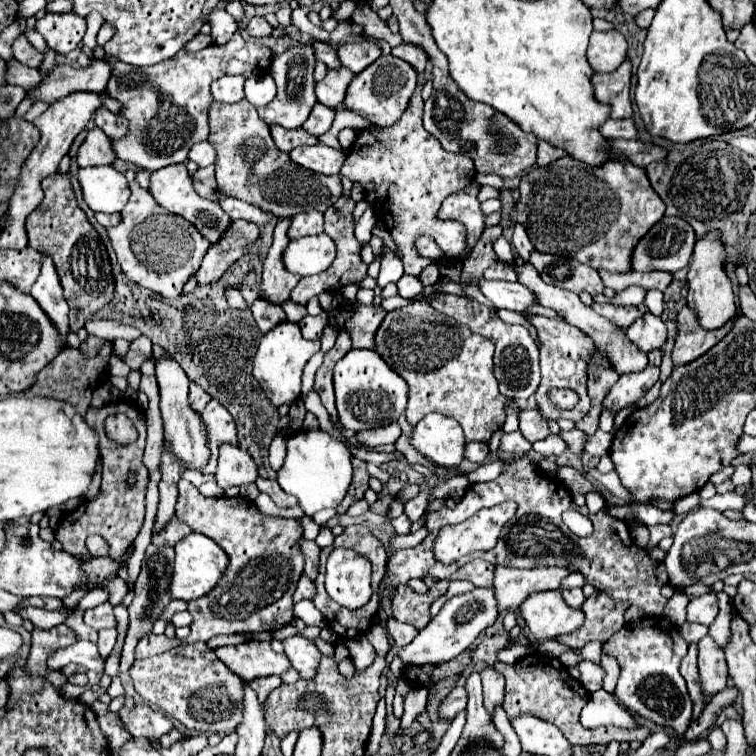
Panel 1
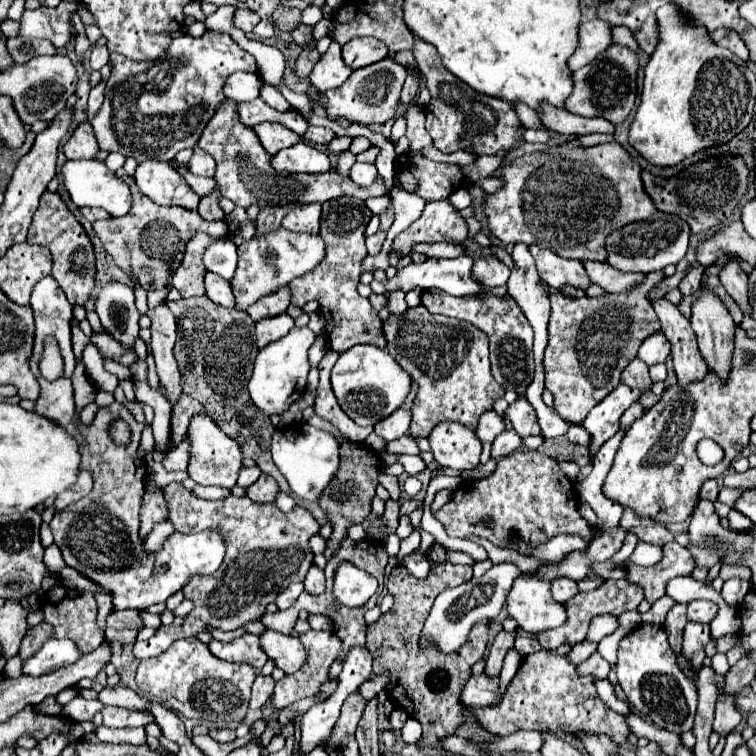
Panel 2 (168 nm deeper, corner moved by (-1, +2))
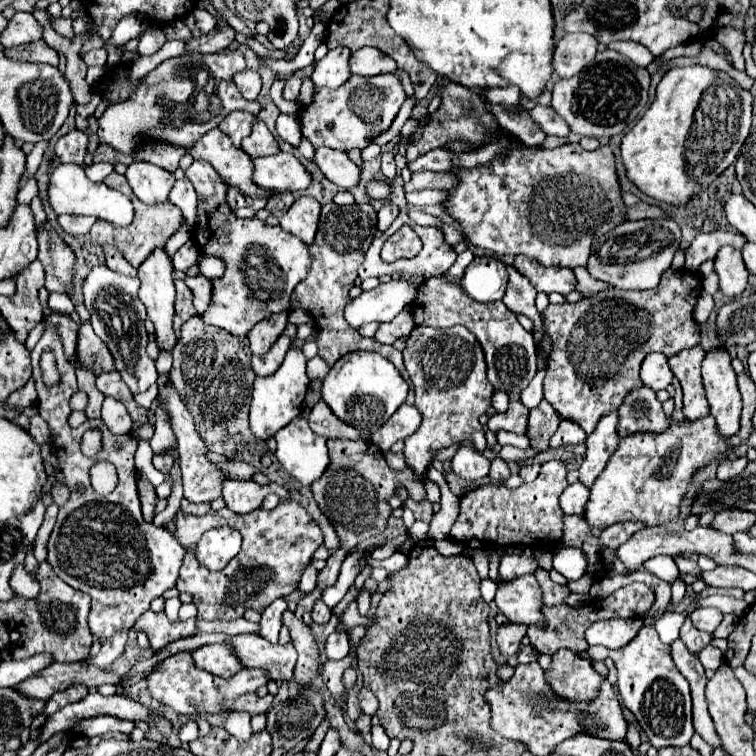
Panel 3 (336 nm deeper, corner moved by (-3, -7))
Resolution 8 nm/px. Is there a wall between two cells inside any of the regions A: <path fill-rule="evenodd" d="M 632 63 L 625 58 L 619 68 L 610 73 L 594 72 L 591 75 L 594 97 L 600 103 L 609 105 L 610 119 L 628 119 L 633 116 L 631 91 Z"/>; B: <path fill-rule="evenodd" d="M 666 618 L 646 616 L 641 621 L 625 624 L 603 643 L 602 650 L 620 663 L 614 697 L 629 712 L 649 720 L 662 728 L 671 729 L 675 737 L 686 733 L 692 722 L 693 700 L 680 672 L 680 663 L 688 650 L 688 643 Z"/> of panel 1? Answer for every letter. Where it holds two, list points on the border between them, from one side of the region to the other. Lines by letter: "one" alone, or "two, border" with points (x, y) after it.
A: one
B: one

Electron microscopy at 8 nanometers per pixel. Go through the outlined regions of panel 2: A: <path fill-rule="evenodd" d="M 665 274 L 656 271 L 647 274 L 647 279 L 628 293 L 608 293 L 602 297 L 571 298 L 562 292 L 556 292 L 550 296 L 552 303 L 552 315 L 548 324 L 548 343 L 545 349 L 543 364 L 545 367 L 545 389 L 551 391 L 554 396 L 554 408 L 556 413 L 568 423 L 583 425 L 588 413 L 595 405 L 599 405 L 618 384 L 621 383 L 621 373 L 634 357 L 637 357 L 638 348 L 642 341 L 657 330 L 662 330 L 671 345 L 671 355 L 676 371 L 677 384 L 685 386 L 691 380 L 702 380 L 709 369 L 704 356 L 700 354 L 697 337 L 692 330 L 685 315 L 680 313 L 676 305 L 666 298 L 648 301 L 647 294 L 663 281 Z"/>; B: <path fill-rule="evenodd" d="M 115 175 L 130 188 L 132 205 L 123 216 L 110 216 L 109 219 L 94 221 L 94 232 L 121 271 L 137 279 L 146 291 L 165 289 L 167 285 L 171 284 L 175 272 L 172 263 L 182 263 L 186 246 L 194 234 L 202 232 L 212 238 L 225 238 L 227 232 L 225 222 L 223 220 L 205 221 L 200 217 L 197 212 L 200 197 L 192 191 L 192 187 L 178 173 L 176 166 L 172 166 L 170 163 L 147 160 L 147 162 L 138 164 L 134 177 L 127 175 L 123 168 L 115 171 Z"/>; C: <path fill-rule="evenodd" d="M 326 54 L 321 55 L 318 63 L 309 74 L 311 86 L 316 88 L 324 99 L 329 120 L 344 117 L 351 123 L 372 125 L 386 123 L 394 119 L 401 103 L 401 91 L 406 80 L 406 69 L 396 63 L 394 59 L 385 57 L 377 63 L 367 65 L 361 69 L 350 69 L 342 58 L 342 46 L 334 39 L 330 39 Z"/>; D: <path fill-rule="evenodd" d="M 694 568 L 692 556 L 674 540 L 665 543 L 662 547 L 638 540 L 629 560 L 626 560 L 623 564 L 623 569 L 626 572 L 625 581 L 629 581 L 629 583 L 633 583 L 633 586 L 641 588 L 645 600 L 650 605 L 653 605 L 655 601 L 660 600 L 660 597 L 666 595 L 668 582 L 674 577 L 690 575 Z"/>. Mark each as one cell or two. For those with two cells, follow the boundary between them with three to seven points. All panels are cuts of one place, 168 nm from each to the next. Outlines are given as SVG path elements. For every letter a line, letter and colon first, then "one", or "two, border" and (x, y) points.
A: two, border (652, 302), (651, 305), (661, 329)
B: two, border (134, 177), (137, 187), (154, 202), (183, 206), (196, 211)
C: two, border (353, 70), (340, 86), (329, 89), (322, 95)
D: two, border (661, 547), (661, 556), (651, 565), (639, 565), (632, 559), (629, 560)

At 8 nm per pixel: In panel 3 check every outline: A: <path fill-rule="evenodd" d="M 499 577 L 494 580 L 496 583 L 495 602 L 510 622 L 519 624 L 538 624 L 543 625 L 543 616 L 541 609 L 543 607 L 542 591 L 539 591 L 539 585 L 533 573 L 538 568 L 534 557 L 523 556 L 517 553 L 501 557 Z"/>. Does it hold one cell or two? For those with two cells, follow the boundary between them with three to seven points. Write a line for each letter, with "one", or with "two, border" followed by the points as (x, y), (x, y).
A: two, border (532, 574), (525, 573), (509, 579), (498, 577)

